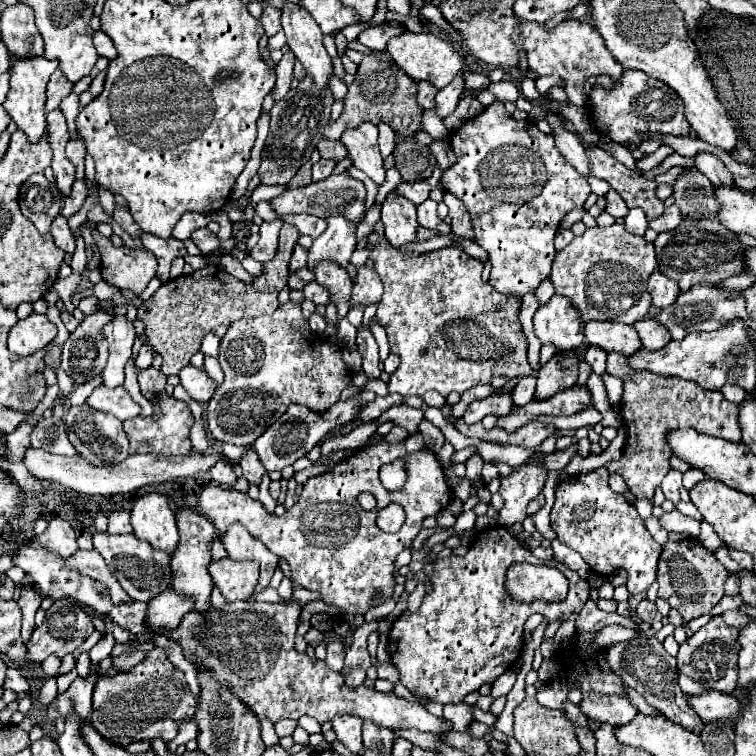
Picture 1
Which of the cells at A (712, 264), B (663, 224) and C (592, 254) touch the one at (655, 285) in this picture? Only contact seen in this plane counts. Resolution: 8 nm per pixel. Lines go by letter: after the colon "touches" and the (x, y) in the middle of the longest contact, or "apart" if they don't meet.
A: touches (670, 279)
B: apart
C: touches (646, 286)

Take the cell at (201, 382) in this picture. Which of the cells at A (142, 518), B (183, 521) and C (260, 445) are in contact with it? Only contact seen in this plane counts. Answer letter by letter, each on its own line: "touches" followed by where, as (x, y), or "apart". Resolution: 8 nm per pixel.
A: apart
B: apart
C: apart

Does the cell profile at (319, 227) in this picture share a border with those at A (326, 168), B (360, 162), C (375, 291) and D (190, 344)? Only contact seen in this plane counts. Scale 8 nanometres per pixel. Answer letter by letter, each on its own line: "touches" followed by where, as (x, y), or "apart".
A: apart
B: apart
C: apart
D: touches (293, 226)

